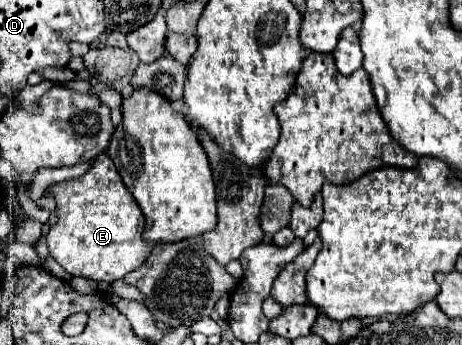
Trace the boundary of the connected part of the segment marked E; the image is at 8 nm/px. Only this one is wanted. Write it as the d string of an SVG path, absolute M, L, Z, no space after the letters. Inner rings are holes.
M95 160L93 166L81 178L51 184L45 194L53 196L55 204L57 204L57 222L51 226L51 230L47 234L49 254L71 276L87 276L97 282L113 284L115 280L123 278L125 274L137 270L143 264L143 260L147 260L153 244L147 244L143 240L143 228L145 228L143 212L141 212L139 204L135 202L135 198L131 196L131 192L127 190L127 186L123 184L121 176L117 174L113 160Z

